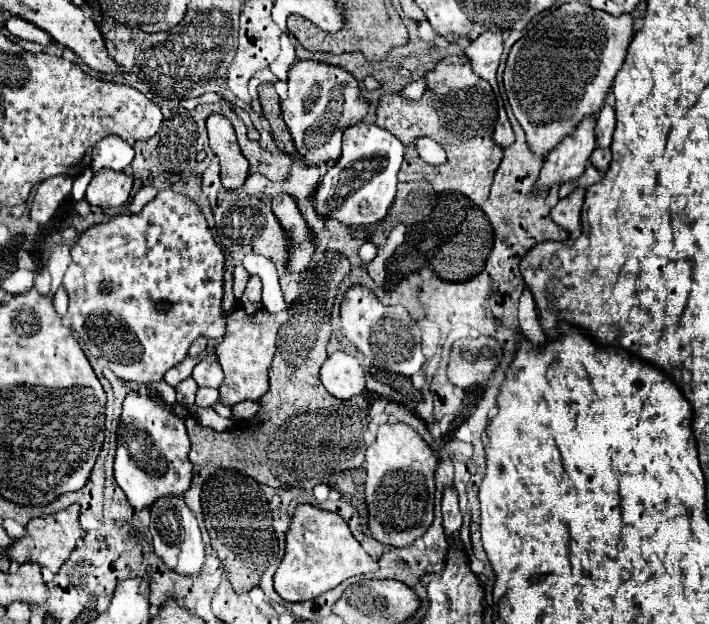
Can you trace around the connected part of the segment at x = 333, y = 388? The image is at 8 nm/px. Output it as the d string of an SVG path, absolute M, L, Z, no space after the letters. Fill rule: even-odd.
M334 351L332 355L328 355L320 369L320 381L326 391L338 399L360 395L366 387L366 375L358 359L344 351Z

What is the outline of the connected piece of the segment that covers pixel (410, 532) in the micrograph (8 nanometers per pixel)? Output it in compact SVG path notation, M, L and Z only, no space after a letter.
M380 425L376 441L366 449L366 505L370 513L370 533L376 541L390 547L410 547L416 539L428 531L434 519L434 471L436 463L440 463L440 455L432 451L432 447L408 425Z

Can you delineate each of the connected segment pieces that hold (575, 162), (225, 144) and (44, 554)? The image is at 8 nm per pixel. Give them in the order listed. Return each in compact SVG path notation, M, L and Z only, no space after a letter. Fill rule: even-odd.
M588 115L588 119L584 119L584 123L580 123L572 135L568 135L568 139L562 139L558 147L546 155L538 187L546 189L554 183L574 181L582 175L590 153L596 149L594 129L596 115Z
M210 115L208 121L208 137L210 149L220 159L220 177L224 189L238 189L246 181L248 175L248 161L240 153L236 133L232 123L222 115Z
M74 503L68 509L62 509L58 513L30 519L30 523L26 525L26 535L16 539L8 547L8 557L18 563L32 561L32 563L38 563L40 567L48 567L52 573L56 573L62 567L62 563L68 559L68 555L72 553L72 549L76 547L76 543L80 539L78 513L80 513L80 505Z

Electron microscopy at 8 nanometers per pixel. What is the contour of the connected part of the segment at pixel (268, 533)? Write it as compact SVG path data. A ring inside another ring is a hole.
M238 469L214 471L202 489L204 523L210 533L212 549L218 553L232 587L246 593L260 583L260 577L272 563L280 563L284 555L284 533L288 519L274 519L270 503L260 483Z

